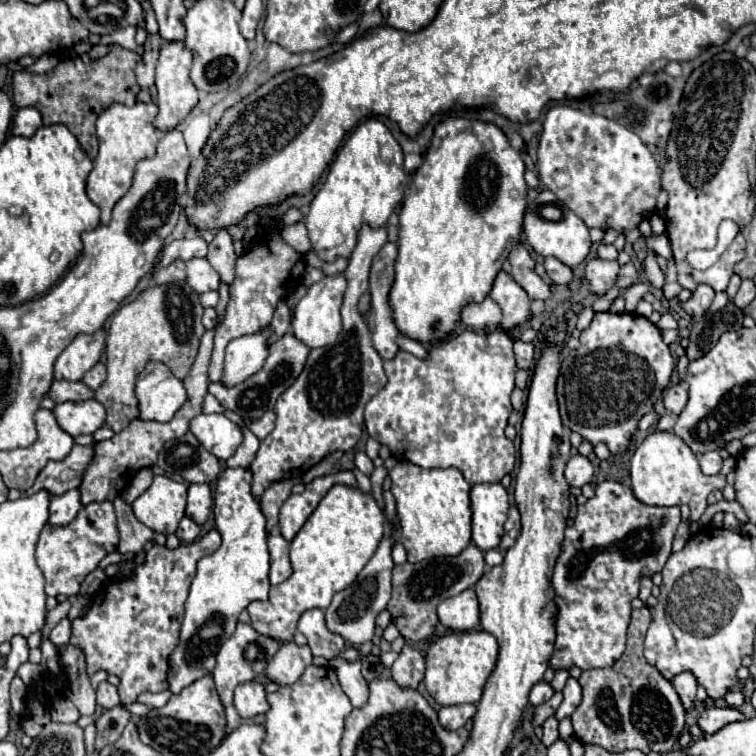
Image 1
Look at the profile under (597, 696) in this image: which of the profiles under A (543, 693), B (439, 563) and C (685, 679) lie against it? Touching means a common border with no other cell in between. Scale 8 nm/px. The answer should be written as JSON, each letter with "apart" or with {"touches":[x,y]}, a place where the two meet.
{"A":"apart","B":"apart","C":{"touches":[678,695]}}

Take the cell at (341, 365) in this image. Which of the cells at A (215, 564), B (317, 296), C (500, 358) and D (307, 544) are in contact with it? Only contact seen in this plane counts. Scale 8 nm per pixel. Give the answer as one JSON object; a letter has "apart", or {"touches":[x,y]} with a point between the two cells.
{"A":{"touches":[251,484]},"B":{"touches":[340,316]},"C":{"touches":[375,395]},"D":"apart"}

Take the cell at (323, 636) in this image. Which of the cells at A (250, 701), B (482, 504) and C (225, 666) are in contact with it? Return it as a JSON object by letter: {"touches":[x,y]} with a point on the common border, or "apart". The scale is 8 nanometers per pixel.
{"A":"apart","B":"apart","C":"apart"}

